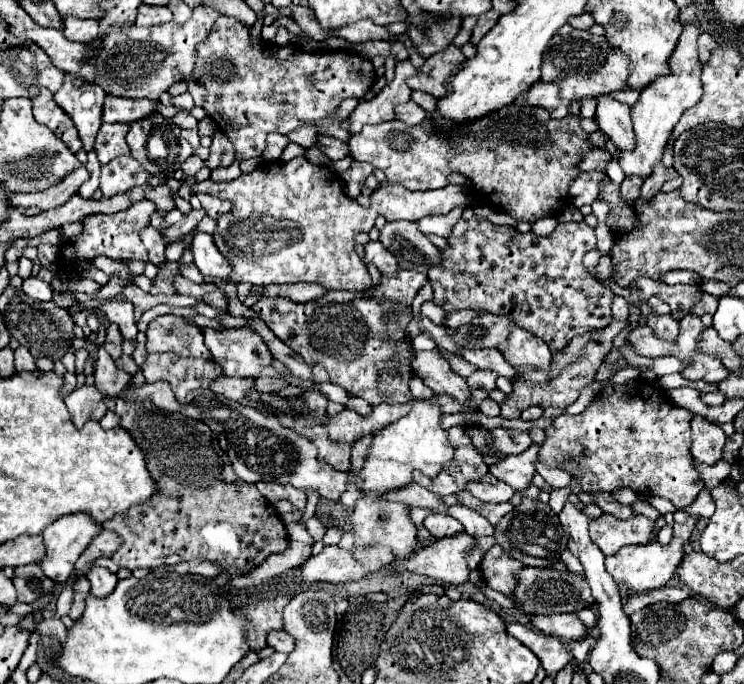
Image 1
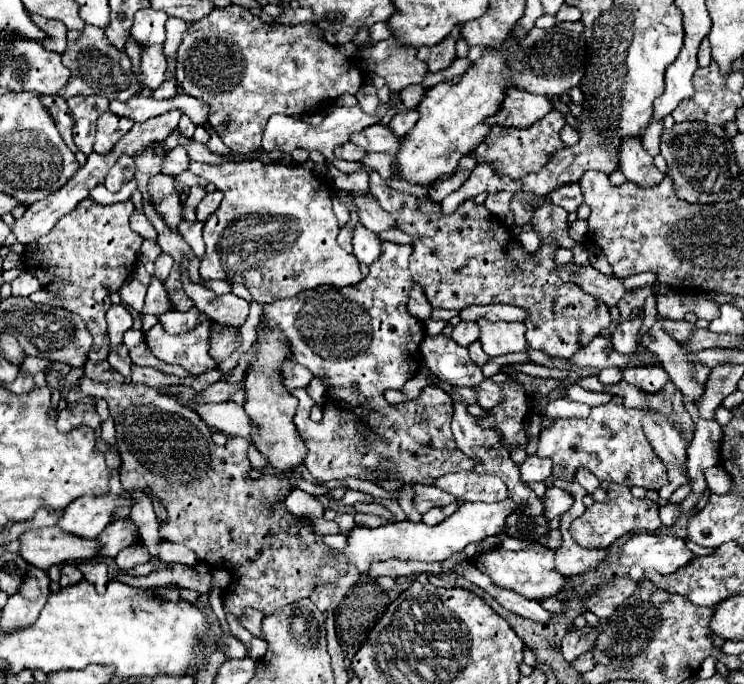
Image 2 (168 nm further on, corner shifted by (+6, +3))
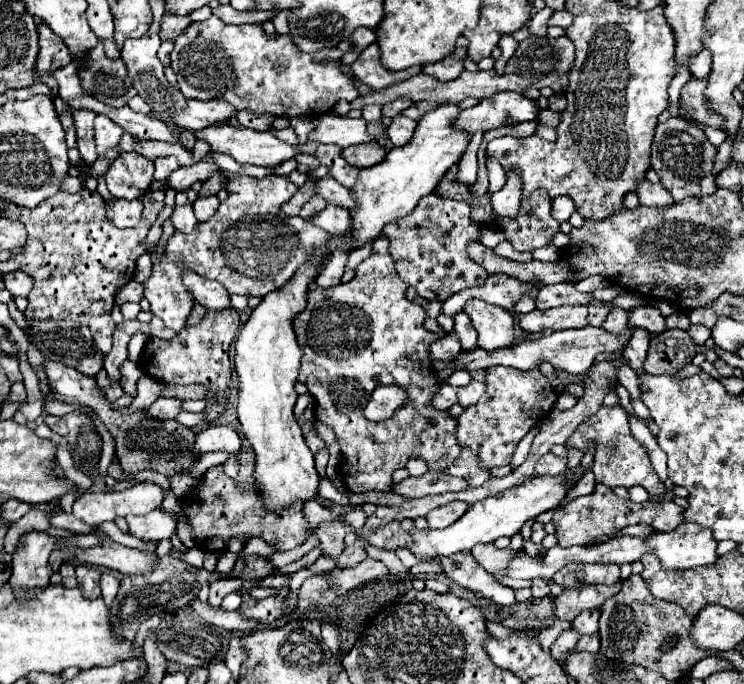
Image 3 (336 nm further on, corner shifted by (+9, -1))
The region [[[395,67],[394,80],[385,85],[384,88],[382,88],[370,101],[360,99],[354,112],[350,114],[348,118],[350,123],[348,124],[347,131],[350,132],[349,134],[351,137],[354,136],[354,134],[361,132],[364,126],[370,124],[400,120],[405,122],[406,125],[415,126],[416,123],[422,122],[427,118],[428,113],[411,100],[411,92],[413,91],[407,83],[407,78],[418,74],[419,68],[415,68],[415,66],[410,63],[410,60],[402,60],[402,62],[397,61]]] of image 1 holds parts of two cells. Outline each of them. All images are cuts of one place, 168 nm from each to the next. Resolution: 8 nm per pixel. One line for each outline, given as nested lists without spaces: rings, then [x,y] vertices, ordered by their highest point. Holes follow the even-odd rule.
[[[410,60],[397,61],[394,80],[384,86],[370,101],[360,99],[354,112],[350,114],[348,129],[350,136],[358,134],[364,126],[390,122],[396,119],[395,109],[398,104],[411,100],[412,89],[408,86],[407,78],[419,73]]]
[[[410,100],[409,102],[398,104],[395,109],[395,115],[395,120],[405,122],[409,126],[415,126],[416,123],[422,122],[427,118],[428,113],[416,105],[413,100]]]

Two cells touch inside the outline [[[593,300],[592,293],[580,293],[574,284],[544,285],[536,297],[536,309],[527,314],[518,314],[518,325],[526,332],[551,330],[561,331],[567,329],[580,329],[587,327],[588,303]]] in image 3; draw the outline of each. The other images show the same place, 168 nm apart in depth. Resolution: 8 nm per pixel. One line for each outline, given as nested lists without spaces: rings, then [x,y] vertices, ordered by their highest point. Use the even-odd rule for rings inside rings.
[[[574,284],[544,285],[538,291],[536,308],[547,310],[563,305],[588,304],[591,300],[592,293],[580,293]]]
[[[588,304],[563,305],[547,310],[536,308],[531,313],[518,314],[518,325],[531,333],[580,329],[588,326],[587,315]]]

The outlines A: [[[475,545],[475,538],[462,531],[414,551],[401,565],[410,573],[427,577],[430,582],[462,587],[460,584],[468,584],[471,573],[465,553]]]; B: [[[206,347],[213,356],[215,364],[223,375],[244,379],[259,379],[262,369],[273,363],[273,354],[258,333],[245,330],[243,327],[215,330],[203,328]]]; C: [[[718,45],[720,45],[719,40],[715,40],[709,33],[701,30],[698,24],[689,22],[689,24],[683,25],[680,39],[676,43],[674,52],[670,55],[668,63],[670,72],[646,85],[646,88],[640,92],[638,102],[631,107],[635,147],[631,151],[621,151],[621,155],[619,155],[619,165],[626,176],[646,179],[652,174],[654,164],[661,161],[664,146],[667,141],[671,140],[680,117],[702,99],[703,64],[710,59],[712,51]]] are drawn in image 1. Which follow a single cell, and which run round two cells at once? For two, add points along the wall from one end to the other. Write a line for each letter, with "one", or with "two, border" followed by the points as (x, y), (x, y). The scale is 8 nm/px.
A: one
B: one
C: two, border (703, 31), (697, 38), (698, 59), (702, 64)

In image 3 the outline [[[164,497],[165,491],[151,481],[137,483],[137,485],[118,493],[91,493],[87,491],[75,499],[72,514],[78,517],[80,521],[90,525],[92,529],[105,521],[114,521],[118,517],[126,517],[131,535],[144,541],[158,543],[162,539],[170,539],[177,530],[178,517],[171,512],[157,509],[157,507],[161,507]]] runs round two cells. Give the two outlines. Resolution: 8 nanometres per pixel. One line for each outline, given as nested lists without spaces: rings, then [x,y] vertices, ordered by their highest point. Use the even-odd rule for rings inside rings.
[[[143,481],[120,491],[84,492],[75,499],[72,514],[92,529],[105,521],[128,515],[145,515],[161,507],[165,491],[151,481]]]
[[[156,509],[145,515],[128,515],[126,520],[131,535],[158,543],[162,539],[170,539],[175,534],[178,517],[171,512]]]

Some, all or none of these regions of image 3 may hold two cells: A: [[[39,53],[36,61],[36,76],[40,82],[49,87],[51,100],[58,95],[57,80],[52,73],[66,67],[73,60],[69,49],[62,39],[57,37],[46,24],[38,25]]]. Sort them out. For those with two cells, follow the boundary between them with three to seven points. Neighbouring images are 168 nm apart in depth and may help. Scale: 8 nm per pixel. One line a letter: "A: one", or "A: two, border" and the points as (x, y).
A: one

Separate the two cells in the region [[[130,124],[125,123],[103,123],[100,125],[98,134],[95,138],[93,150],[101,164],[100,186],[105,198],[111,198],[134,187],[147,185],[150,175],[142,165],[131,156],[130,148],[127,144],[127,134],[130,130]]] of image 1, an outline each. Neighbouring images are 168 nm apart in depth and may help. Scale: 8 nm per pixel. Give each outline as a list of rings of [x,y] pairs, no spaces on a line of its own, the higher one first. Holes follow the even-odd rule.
[[[125,123],[100,125],[93,150],[101,165],[110,163],[113,158],[118,156],[131,155],[127,144],[127,134],[130,128],[130,124]]]
[[[118,156],[110,163],[101,165],[99,188],[105,198],[111,198],[134,187],[147,185],[149,176],[150,173],[133,156]]]

